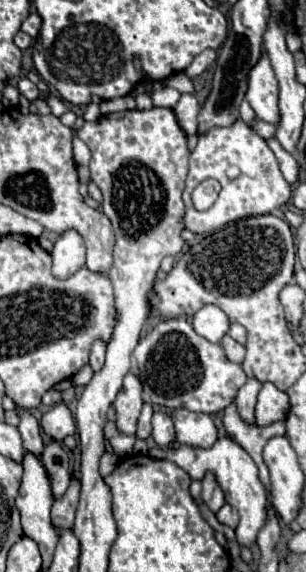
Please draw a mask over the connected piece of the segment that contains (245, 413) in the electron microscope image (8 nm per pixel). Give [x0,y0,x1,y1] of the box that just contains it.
[236,378,262,424]

